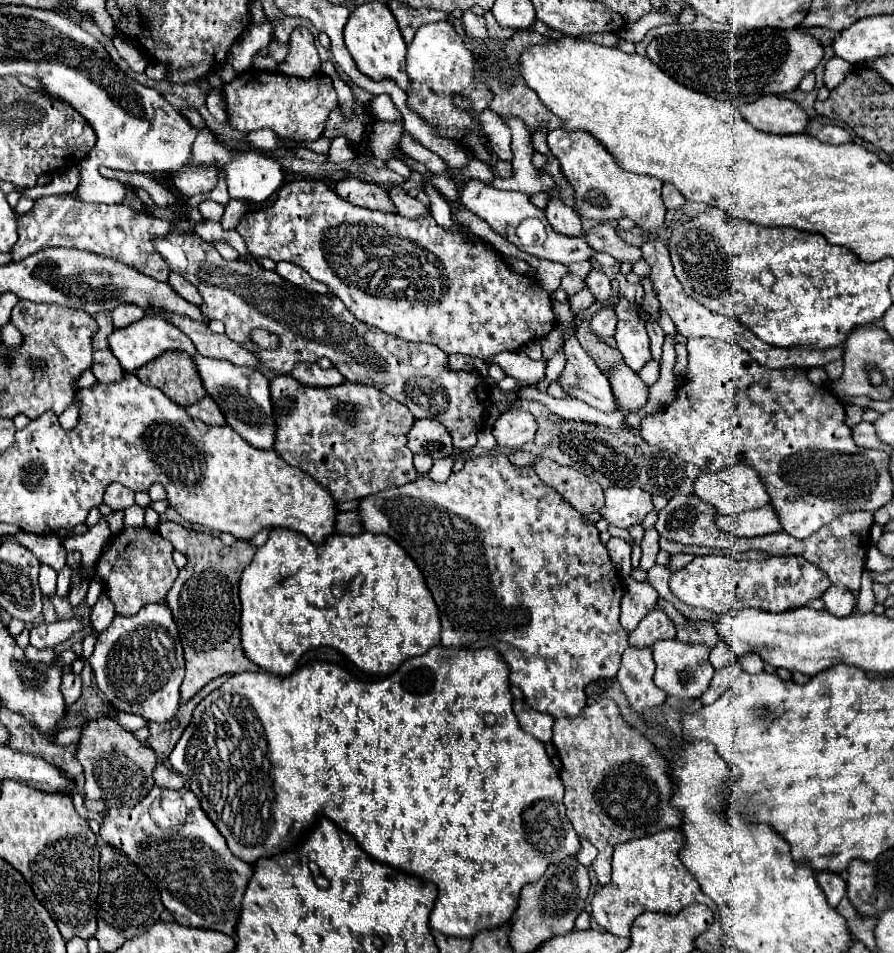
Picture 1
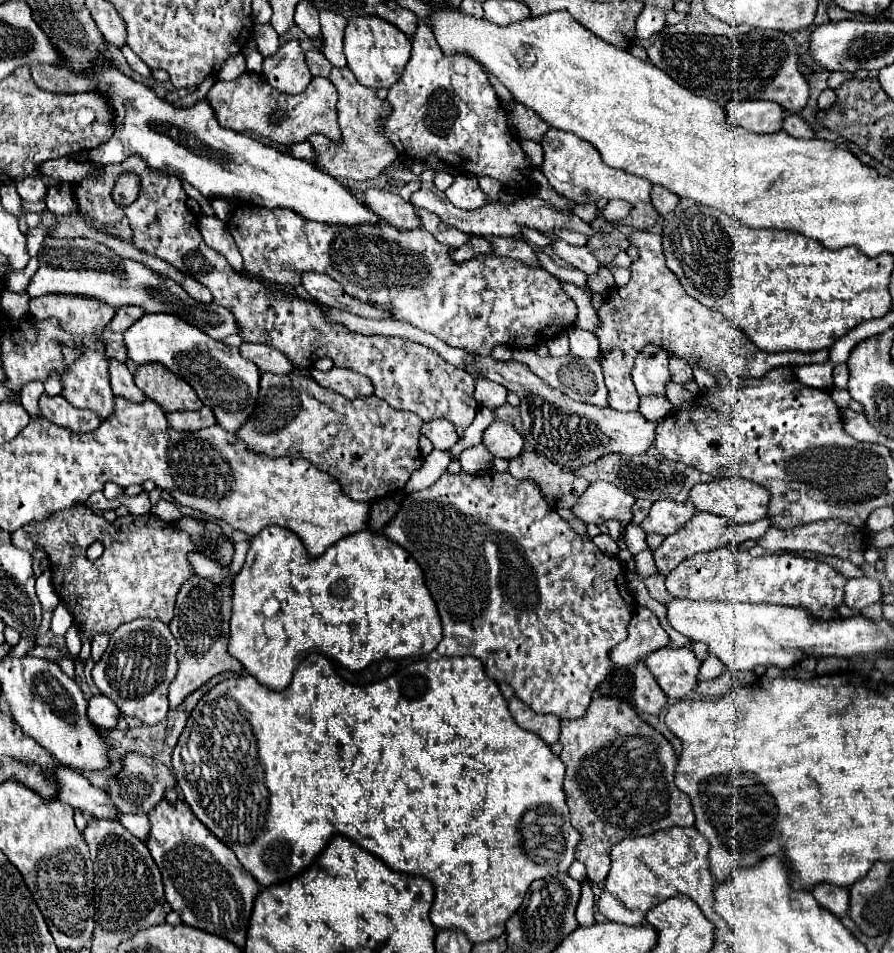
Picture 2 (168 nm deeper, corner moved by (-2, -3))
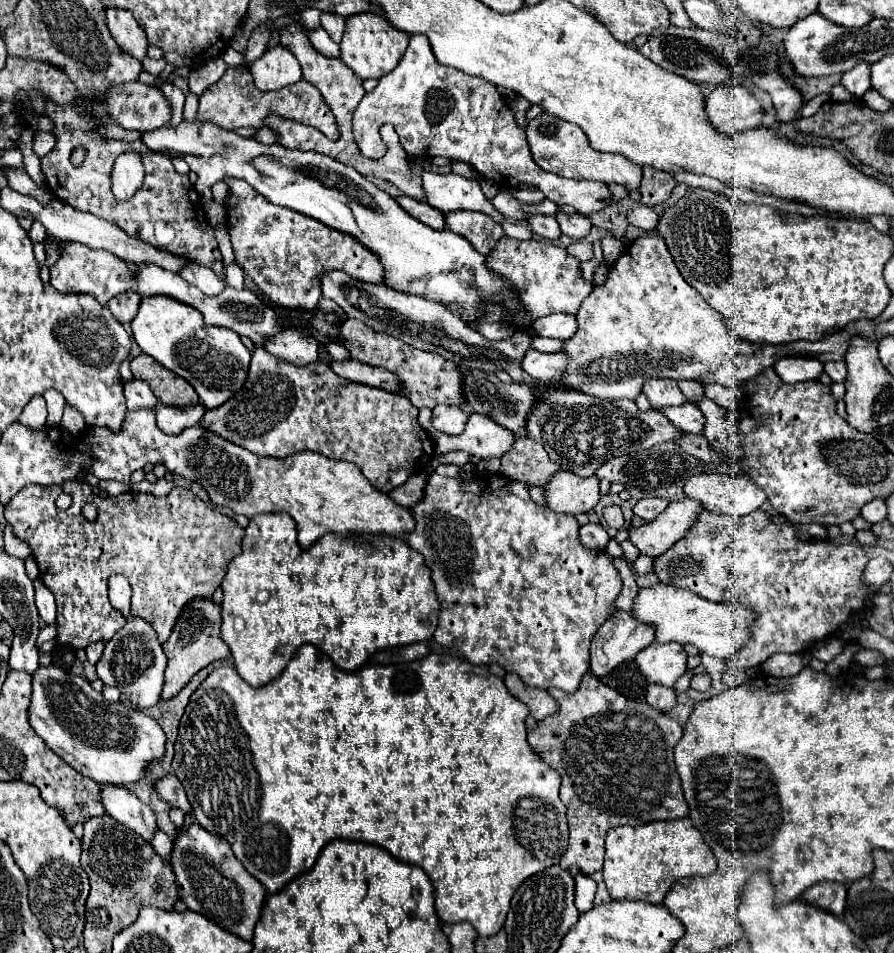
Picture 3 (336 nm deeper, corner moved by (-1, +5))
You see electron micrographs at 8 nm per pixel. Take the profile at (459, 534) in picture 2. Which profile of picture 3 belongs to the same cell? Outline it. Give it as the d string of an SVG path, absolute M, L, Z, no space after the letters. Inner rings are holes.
M433 473L425 487L425 499L419 505L415 505L411 511L415 515L417 529L413 533L409 533L405 539L415 551L419 551L425 557L425 563L431 569L431 581L435 585L435 593L437 593L439 605L441 605L439 625L437 625L433 639L441 647L463 653L463 657L473 665L499 663L505 671L521 675L523 683L531 685L531 687L549 689L551 685L555 685L563 691L577 689L577 685L581 683L581 677L589 671L589 647L591 647L593 635L613 615L613 603L623 585L617 569L613 567L611 555L607 555L605 551L593 551L593 549L583 547L579 541L579 525L573 515L553 513L551 509L545 509L545 507L533 503L525 483L507 479L503 475L493 475L493 477L491 475L475 475L473 481L469 481L467 485L461 485L459 477L447 479L447 477Z

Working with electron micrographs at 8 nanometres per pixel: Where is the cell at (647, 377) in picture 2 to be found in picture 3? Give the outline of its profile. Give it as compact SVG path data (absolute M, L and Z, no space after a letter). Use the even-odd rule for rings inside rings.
M649 379L643 393L649 399L651 407L657 411L663 411L665 407L677 407L687 401L677 383L669 379Z

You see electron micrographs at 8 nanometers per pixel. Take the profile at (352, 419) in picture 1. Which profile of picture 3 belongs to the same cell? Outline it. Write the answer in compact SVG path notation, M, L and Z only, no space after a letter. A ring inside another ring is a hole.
M261 347L253 349L249 373L241 391L237 391L223 405L205 411L199 425L211 433L265 457L289 457L299 451L317 451L329 459L345 459L361 467L363 475L375 489L389 493L397 485L405 483L411 475L427 469L435 457L435 445L429 433L417 421L419 409L407 401L407 397L389 393L377 387L361 385L339 377L327 363L309 363L305 367L289 365L267 353Z

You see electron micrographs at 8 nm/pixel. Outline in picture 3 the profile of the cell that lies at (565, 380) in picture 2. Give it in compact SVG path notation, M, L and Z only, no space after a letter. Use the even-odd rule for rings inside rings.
M527 349L521 359L521 369L539 381L547 381L549 377L563 377L565 353L541 353L535 349Z

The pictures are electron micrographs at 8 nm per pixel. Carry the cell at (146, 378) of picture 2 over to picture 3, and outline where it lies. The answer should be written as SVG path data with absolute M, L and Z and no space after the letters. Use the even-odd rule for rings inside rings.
M137 355L131 359L131 373L135 379L145 381L159 403L163 405L173 405L173 407L187 407L187 405L197 405L199 397L195 389L175 375L169 369L163 369L153 357L149 355Z

